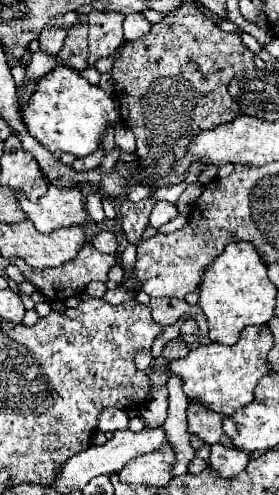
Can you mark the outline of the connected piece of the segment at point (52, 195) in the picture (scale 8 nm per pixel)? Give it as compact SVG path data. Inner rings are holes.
M49 185L47 193L37 203L21 195L17 197L17 201L27 213L27 219L31 219L37 231L41 231L43 235L53 233L59 227L83 225L87 221L83 193L77 187L59 189L55 185Z

